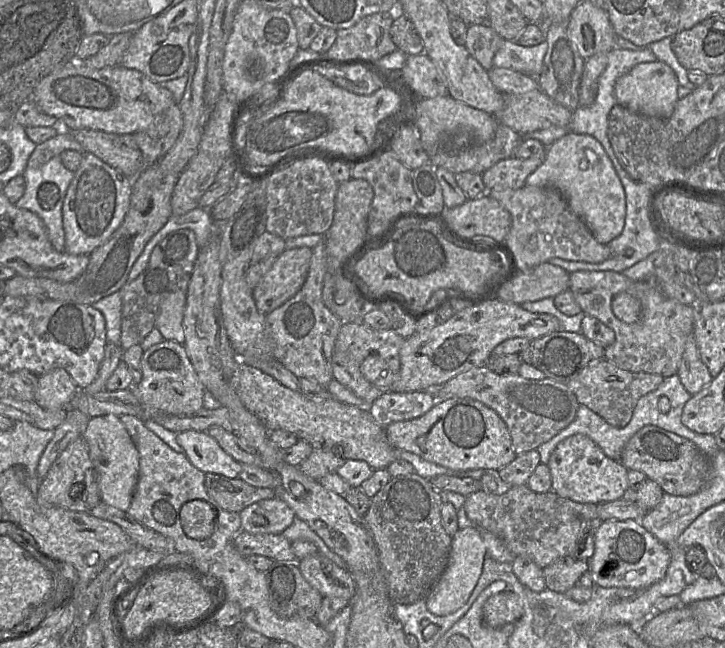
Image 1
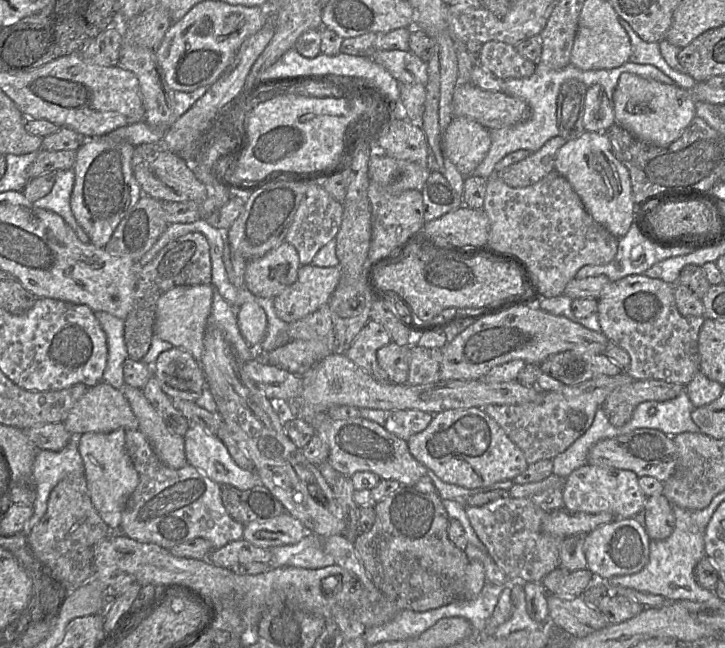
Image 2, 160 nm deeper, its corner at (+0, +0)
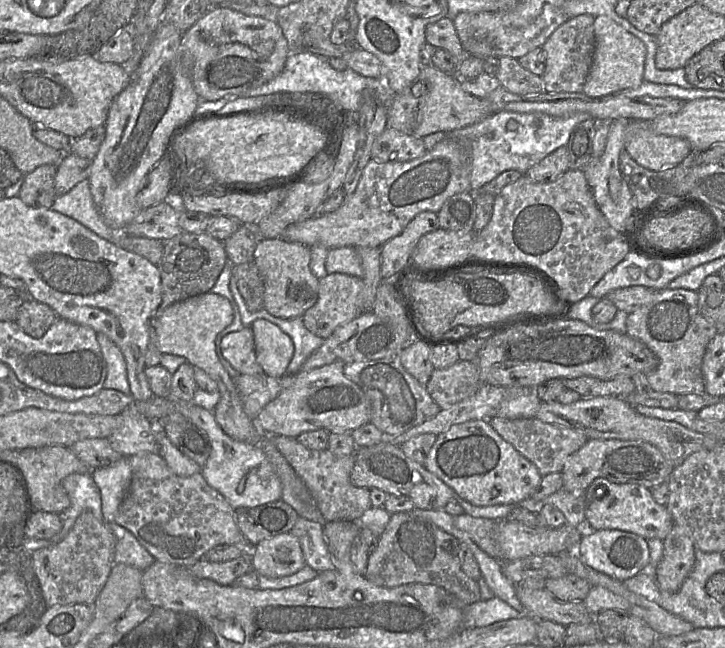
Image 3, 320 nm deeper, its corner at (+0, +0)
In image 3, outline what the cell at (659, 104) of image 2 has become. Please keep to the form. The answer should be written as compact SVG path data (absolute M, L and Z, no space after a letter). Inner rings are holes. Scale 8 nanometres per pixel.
M629 121L626 124L625 149L639 165L654 171L668 169L681 163L691 152L688 140L654 133L645 123L646 121Z

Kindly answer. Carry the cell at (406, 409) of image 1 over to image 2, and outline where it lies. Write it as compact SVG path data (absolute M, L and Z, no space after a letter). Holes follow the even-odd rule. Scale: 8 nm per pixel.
M413 409L393 410L388 412L384 427L398 438L407 440L427 428L433 414Z

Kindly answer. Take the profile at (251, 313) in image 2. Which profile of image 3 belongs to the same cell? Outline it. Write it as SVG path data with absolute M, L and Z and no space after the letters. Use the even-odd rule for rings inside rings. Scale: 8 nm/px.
M256 319L250 328L254 334L256 359L265 374L275 378L285 376L294 355L291 338L265 319Z

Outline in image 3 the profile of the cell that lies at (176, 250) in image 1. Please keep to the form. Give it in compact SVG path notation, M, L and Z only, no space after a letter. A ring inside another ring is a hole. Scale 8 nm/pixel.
M182 232L172 239L162 242L164 252L157 265L161 275L162 301L149 320L150 341L145 356L146 367L160 365L161 361L162 353L157 348L156 318L159 318L168 306L176 302L211 291L228 261L224 242L215 239L207 232Z

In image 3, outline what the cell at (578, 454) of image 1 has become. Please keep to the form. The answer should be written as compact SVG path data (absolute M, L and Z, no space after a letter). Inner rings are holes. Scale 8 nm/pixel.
M596 478L586 490L586 526L593 530L621 530L641 536L663 540L675 525L665 506L658 504L650 489L633 483L616 484L605 478Z

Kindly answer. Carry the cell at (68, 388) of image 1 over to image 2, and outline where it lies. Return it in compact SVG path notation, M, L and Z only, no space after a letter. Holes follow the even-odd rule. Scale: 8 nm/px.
M104 381L88 387L64 419L63 425L75 436L84 433L110 433L117 429L125 431L139 429L138 420L122 390L116 389Z

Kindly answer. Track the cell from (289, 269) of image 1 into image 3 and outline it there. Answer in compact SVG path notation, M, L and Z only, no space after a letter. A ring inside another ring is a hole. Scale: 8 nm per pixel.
M327 274L318 280L318 299L302 316L304 326L313 334L326 339L339 326L358 317L361 312L363 282L360 278L347 274Z

